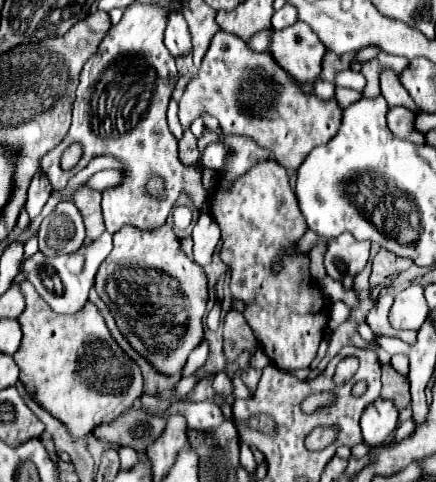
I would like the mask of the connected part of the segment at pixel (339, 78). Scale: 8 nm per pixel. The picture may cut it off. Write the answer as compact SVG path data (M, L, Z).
M349 68L347 70L341 70L335 74L335 84L337 86L347 86L347 88L355 88L355 90L363 90L365 88L365 78L361 72L351 72Z

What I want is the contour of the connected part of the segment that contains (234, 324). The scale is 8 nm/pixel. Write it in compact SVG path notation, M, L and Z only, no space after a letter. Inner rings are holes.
M227 312L223 322L223 342L229 362L233 362L243 350L257 350L255 334L247 326L241 312Z

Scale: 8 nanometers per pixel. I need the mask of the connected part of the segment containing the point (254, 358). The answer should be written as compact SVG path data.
M257 350L254 354L251 355L249 360L249 367L254 369L263 369L266 366L270 365L270 360L263 350Z

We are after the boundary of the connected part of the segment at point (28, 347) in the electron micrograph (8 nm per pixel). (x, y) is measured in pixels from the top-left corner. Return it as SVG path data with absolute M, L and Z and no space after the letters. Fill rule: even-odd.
M23 280L21 294L25 296L25 310L19 314L19 324L23 330L23 340L19 350L13 354L17 366L21 368L21 380L29 388L35 390L37 402L45 408L51 416L61 420L73 430L73 436L85 436L93 432L97 426L111 422L125 410L133 406L133 402L141 396L143 378L139 366L119 348L119 344L111 338L103 316L99 314L93 302L87 302L85 308L77 314L63 316L53 312L45 300L35 292L33 284Z

